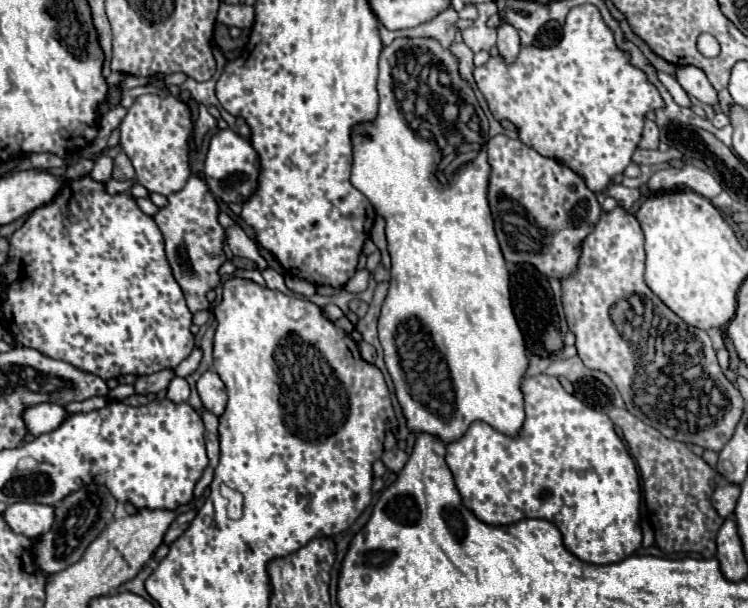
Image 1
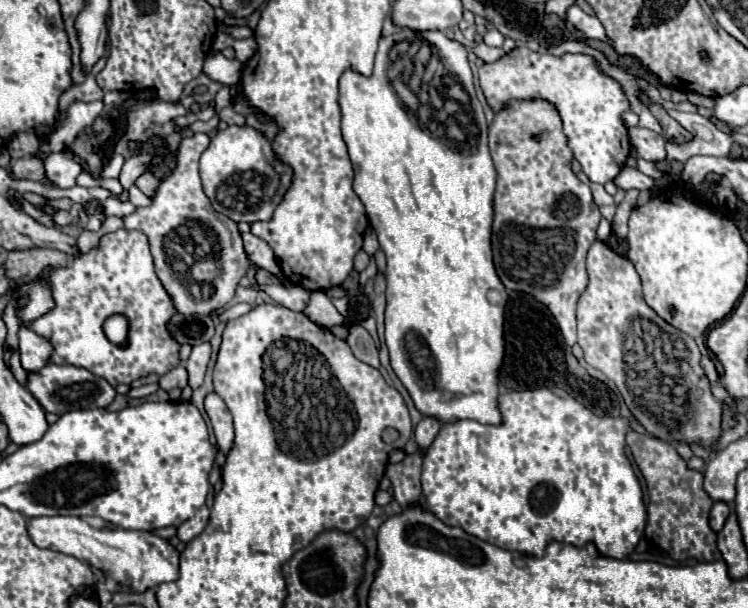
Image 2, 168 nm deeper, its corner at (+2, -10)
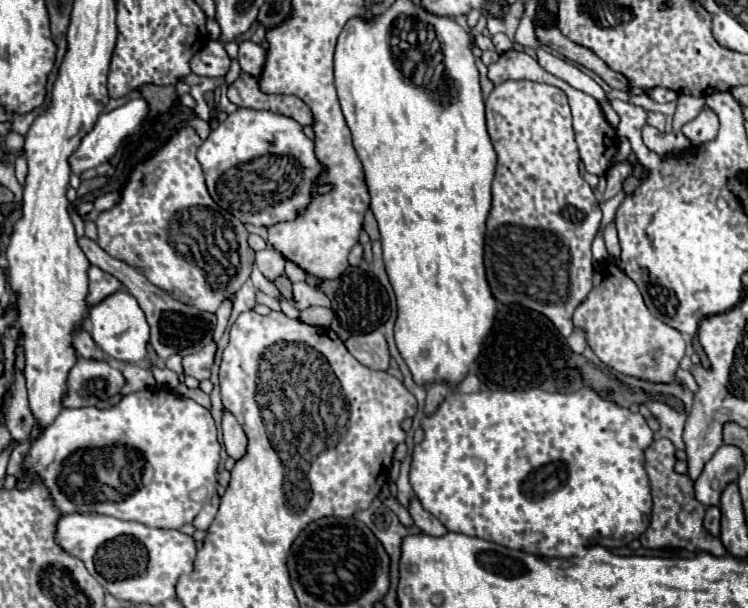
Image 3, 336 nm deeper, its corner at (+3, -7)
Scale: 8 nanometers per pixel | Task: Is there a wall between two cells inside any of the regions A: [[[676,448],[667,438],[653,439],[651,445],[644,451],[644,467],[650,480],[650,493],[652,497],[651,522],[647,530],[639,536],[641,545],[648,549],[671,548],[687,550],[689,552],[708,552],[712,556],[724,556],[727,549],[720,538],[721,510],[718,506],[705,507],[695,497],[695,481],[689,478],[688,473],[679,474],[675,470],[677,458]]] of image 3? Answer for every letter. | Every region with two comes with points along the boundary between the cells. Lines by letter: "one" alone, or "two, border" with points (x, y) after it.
A: two, border (706, 507), (703, 515), (703, 526), (717, 537)

